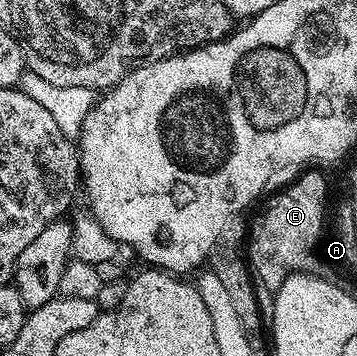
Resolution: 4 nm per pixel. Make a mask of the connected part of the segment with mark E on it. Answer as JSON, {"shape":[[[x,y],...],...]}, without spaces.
{"shape":[[[311,168],[303,172],[292,184],[282,187],[273,195],[275,196],[265,208],[266,213],[247,242],[250,269],[261,287],[257,291],[257,303],[260,306],[262,321],[267,324],[272,323],[274,318],[274,294],[288,276],[299,271],[301,258],[309,252],[309,248],[317,238],[319,220],[321,220],[323,186],[319,184],[319,176],[315,176],[315,168]]]}

